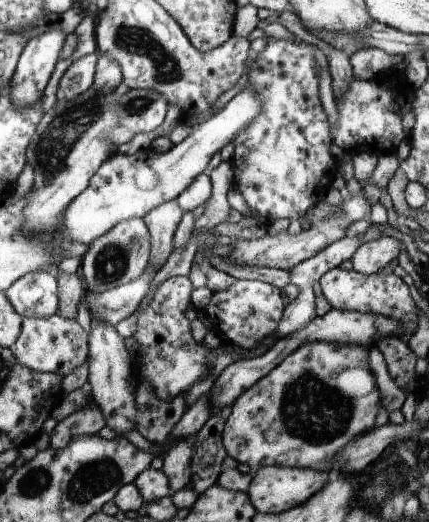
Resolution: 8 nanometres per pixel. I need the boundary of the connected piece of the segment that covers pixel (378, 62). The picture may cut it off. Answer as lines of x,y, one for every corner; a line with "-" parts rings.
359,48
350,54
349,60
352,65
354,78
363,81
375,80
378,72
389,68
390,56
382,49

